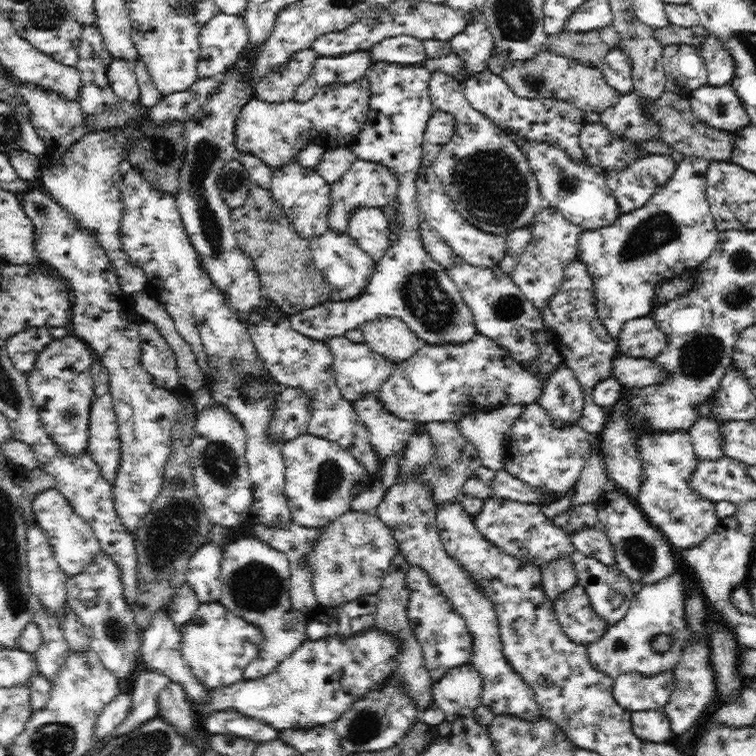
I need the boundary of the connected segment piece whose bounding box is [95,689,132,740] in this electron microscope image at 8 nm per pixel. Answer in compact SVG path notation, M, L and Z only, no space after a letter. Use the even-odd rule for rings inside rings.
M126 689L102 710L95 727L95 738L100 740L112 735L113 731L130 715L131 709L132 697Z

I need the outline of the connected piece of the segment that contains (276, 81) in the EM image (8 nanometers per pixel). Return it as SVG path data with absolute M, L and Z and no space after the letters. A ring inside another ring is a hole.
M311 48L299 50L282 68L272 70L256 84L254 98L268 103L293 100L297 86L306 82L318 57Z

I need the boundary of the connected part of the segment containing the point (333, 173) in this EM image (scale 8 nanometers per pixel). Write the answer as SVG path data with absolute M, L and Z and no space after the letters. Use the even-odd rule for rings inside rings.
M349 146L327 148L314 169L326 182L332 184L338 182L358 160Z

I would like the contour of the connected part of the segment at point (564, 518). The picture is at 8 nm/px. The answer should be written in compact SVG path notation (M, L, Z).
M598 447L590 454L590 458L586 461L581 472L581 477L576 481L575 494L571 498L569 510L563 514L556 516L554 524L558 528L565 528L570 519L570 514L580 504L594 503L599 499L599 496L606 491L614 488L610 478L607 477L606 467L601 458Z

